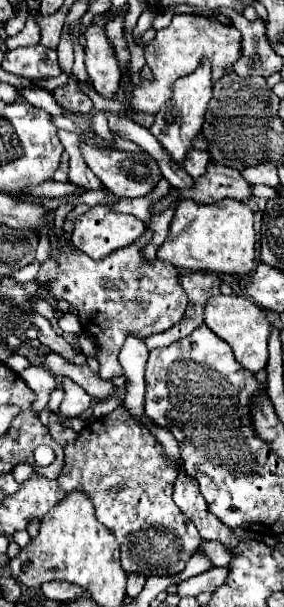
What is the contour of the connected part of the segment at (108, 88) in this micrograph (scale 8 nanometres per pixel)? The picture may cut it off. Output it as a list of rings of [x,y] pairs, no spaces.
[[[108,16],[100,18],[92,26],[86,28],[86,70],[98,94],[104,98],[114,98],[120,80],[118,58],[112,48],[112,42],[106,36],[106,24],[110,22]]]

